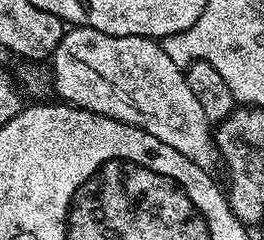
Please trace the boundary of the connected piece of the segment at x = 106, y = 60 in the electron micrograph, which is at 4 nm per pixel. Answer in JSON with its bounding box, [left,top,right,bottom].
[50,26,218,172]

